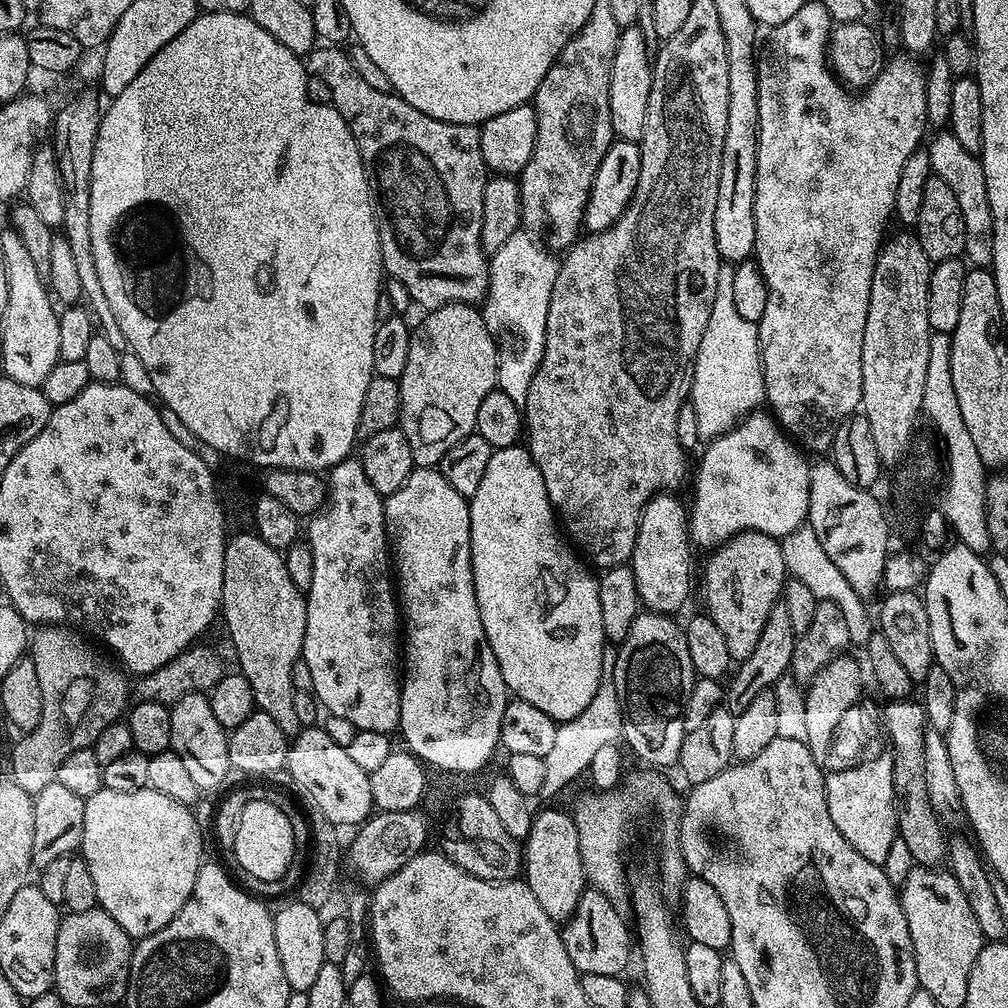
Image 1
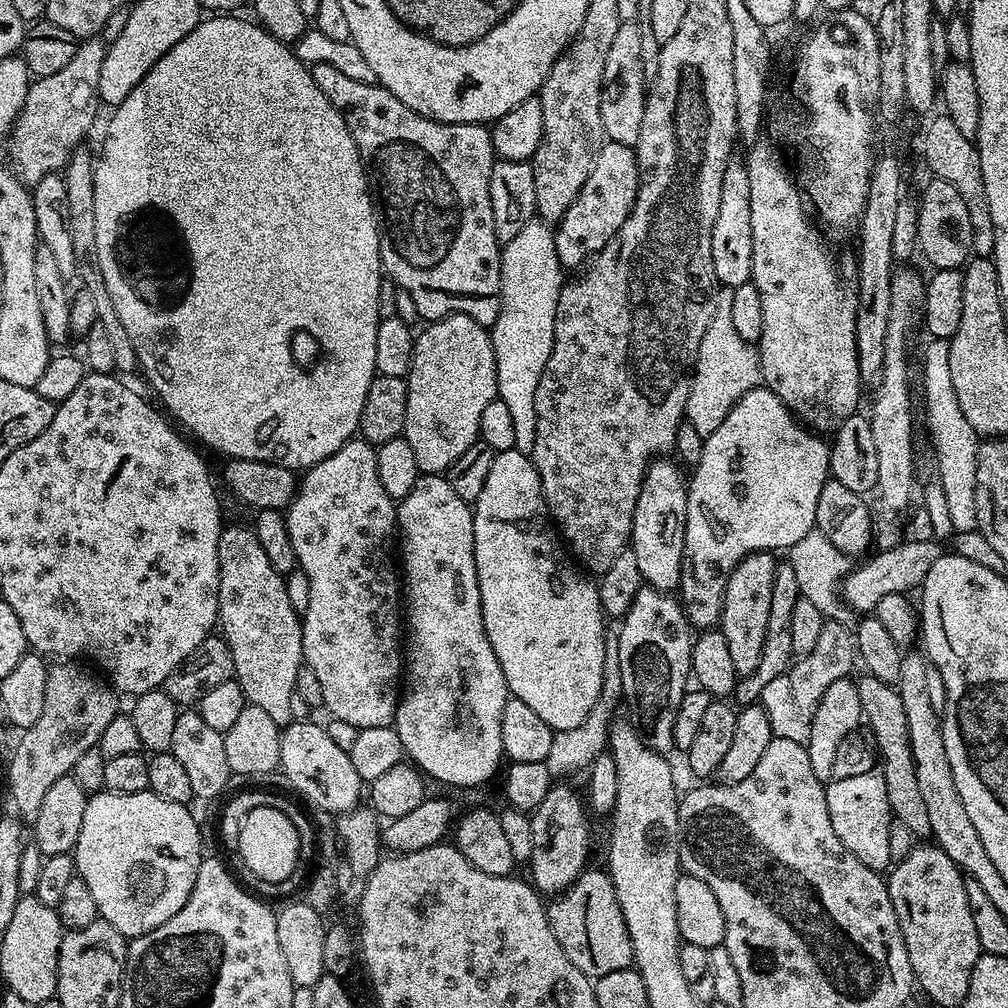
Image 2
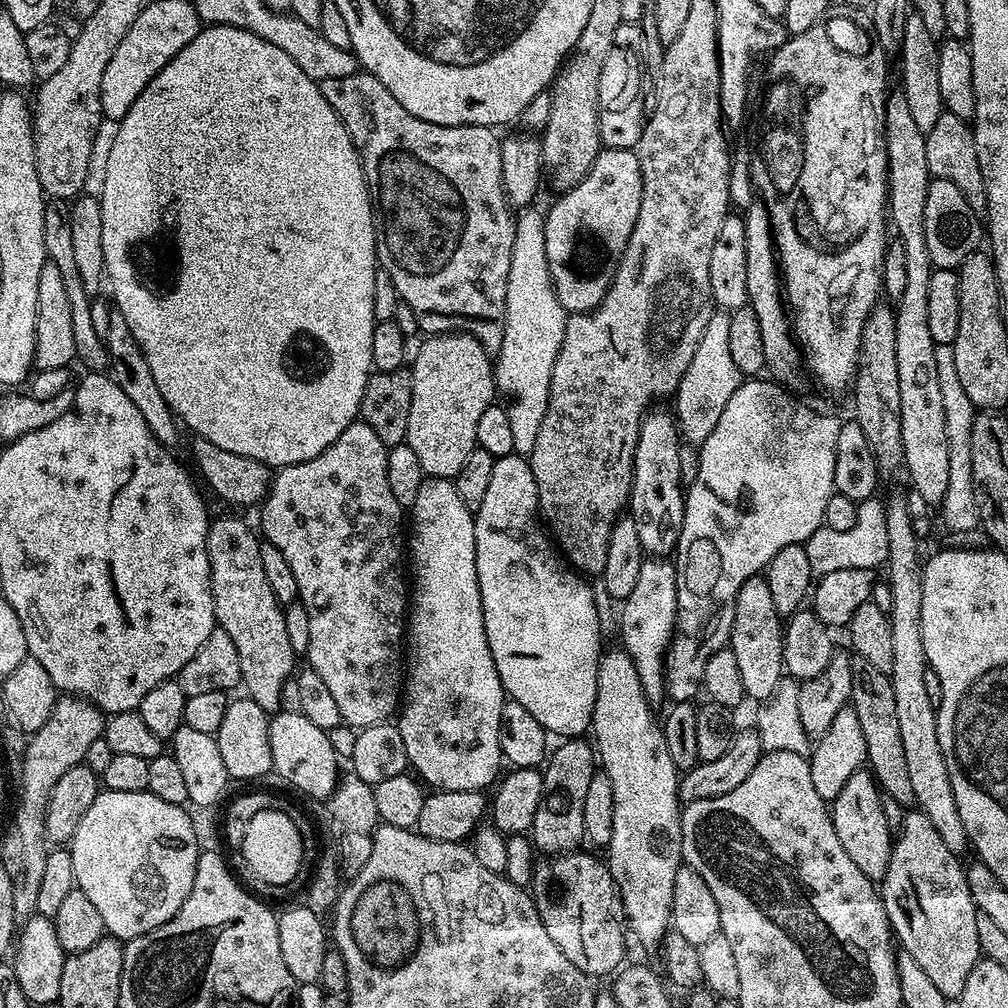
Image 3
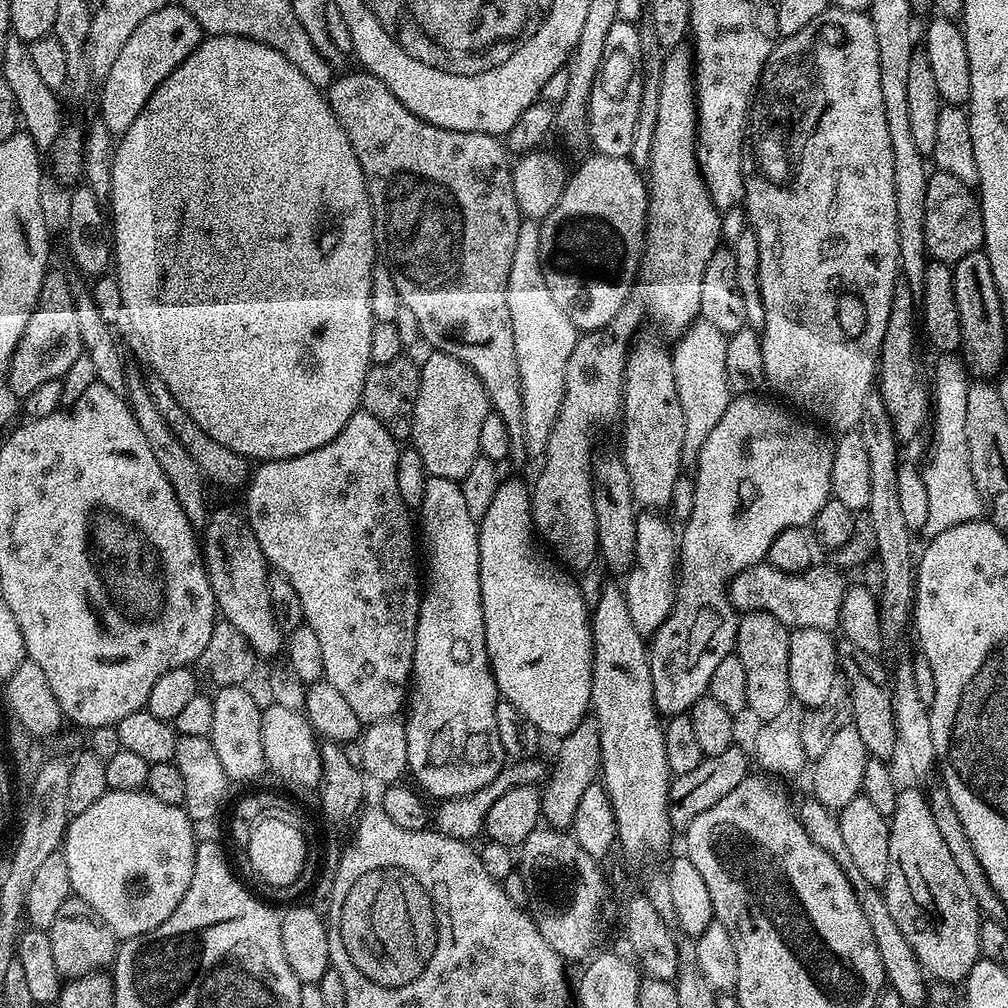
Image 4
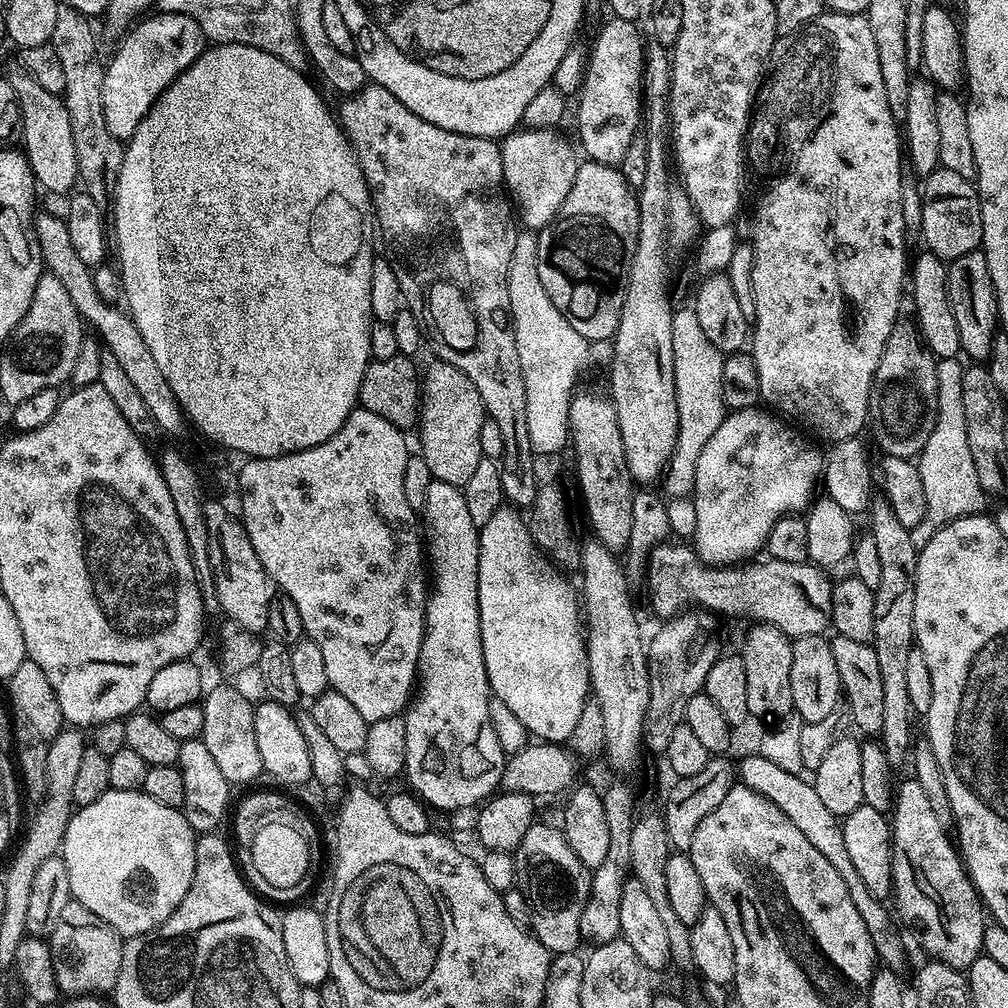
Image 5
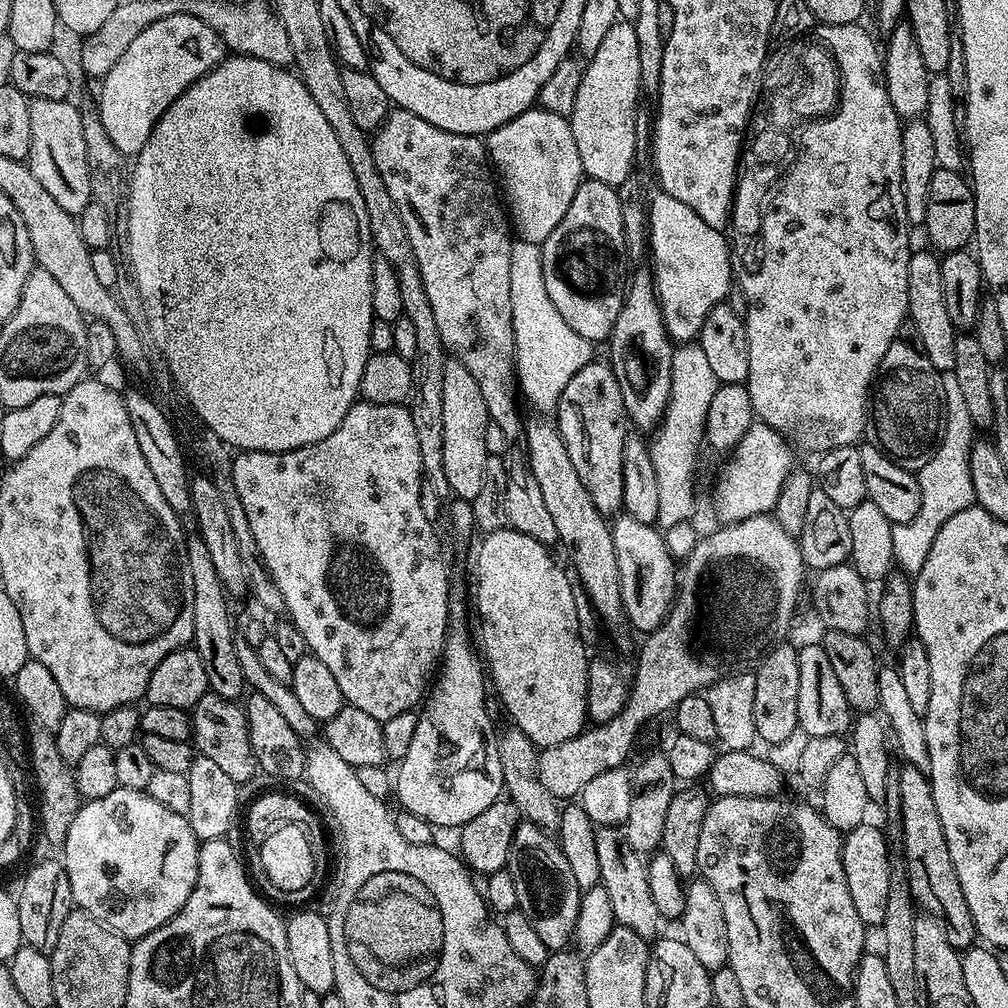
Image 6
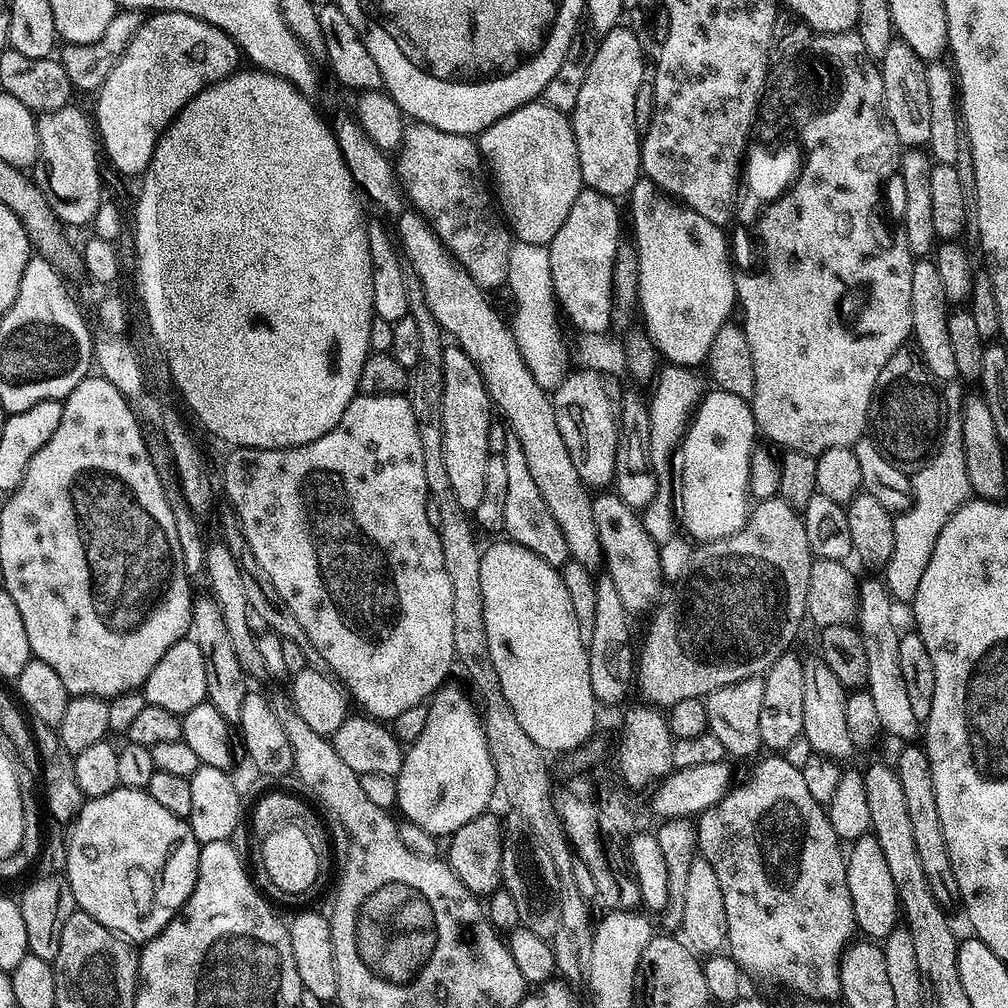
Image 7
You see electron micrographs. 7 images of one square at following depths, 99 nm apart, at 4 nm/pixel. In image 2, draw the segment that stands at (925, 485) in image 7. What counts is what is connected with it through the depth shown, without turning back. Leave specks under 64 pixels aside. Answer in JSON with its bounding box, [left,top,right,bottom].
[924,340,981,532]

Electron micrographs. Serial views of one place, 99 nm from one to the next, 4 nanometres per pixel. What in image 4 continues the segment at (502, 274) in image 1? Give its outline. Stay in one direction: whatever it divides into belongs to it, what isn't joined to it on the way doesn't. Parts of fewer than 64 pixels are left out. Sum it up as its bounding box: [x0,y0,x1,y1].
[508,218,578,458]

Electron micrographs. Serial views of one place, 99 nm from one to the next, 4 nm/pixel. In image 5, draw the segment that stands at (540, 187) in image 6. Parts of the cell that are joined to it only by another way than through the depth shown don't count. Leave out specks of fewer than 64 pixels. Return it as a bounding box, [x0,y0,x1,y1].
[500,126,581,230]

